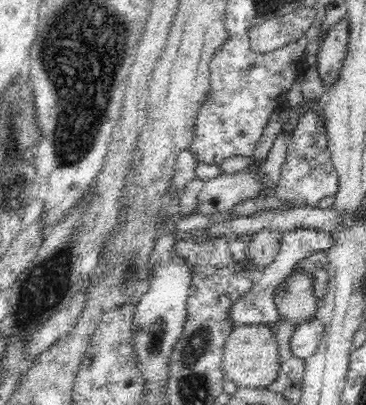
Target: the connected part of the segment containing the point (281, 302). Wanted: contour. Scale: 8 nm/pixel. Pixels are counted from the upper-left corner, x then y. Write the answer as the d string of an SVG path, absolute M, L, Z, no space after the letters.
M292 270L283 281L283 290L276 290L273 296L280 318L293 322L296 327L315 318L321 299L313 294L310 274Z

